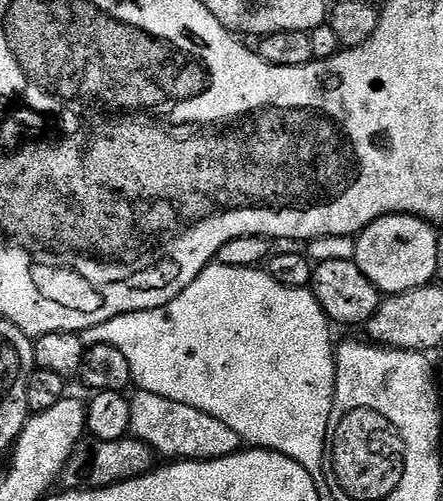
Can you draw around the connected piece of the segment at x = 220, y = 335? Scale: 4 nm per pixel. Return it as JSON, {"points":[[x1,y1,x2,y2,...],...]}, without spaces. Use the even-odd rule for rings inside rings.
{"points":[[213,262,202,270,198,278,194,278,194,282,190,282,190,286,186,286,186,290,182,290,182,294,178,294,166,306,115,316,98,326,86,329,82,334,82,339,88,346,109,344,122,350,126,362,130,362,132,383,139,391,158,394,162,398,170,398,174,402,194,406,194,410,200,410,202,414,210,414,218,418,218,422,224,422,230,430,234,430,234,434,240,436,245,445,280,452,283,456,296,460,298,466,302,466,308,472,320,474,320,471,326,468,326,449,330,444,328,424,332,420,332,389,336,387,336,354,334,343,332,344,331,330,333,331,311,287,278,286,278,282,274,282,274,278,270,278,270,274,259,267,231,268,225,264]]}

